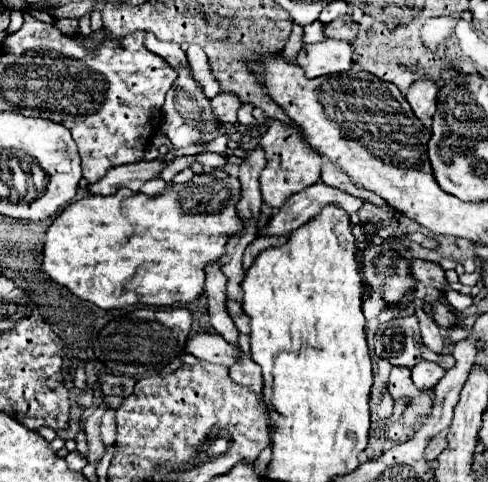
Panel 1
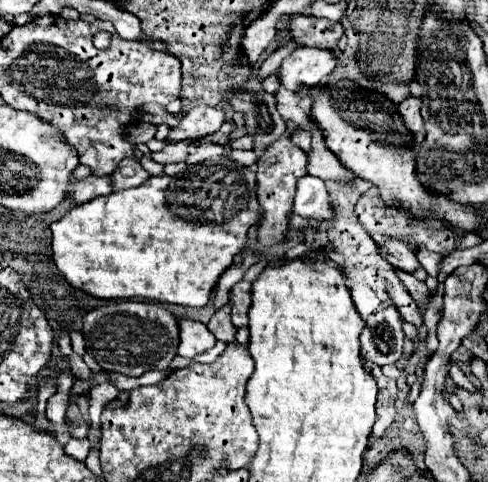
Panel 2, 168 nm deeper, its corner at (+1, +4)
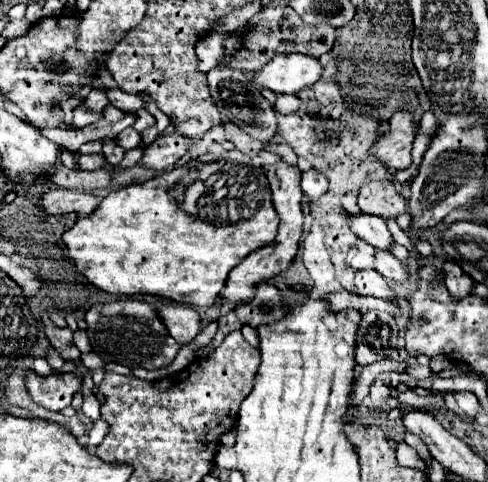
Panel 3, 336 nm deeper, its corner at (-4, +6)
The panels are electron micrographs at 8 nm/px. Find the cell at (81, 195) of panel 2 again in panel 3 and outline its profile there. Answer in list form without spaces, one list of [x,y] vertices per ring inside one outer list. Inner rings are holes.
[[[54,186],[48,188],[38,202],[38,206],[50,216],[68,214],[68,212],[78,212],[82,216],[88,216],[98,204],[100,204],[100,198],[96,198],[92,194],[70,192],[70,190],[54,188]]]

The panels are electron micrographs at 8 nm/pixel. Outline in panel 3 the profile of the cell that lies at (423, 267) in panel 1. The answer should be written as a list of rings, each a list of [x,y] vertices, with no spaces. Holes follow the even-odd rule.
[[[364,212],[358,216],[350,214],[348,226],[358,238],[372,244],[374,248],[388,250],[392,244],[392,236],[390,236],[390,230],[386,226],[386,220],[380,216],[372,216],[372,214],[364,214]]]

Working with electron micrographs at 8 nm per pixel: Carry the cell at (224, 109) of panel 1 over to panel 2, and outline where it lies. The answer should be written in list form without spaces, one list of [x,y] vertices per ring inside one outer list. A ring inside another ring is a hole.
[[[199,104],[187,112],[179,126],[173,126],[167,140],[185,140],[185,138],[205,138],[215,134],[225,122],[225,112],[219,106]]]

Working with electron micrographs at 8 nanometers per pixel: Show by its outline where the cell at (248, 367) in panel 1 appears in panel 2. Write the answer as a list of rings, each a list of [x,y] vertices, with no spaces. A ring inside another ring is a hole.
[[[225,304],[223,308],[219,308],[219,310],[211,316],[207,328],[215,334],[217,340],[221,340],[221,342],[225,342],[225,344],[237,342],[237,340],[235,340],[237,328],[235,328],[233,322],[231,322],[231,304]]]

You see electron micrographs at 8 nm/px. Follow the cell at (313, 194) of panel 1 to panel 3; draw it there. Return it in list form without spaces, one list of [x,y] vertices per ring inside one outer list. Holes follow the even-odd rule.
[[[312,168],[312,170],[302,174],[302,190],[310,200],[312,198],[320,198],[328,190],[328,178],[322,172]]]

